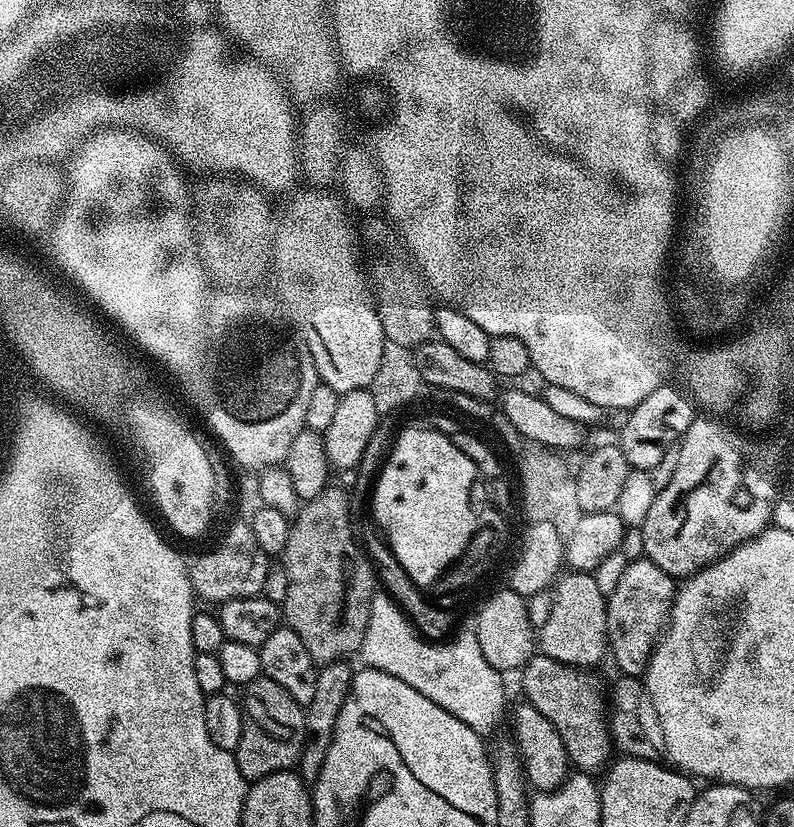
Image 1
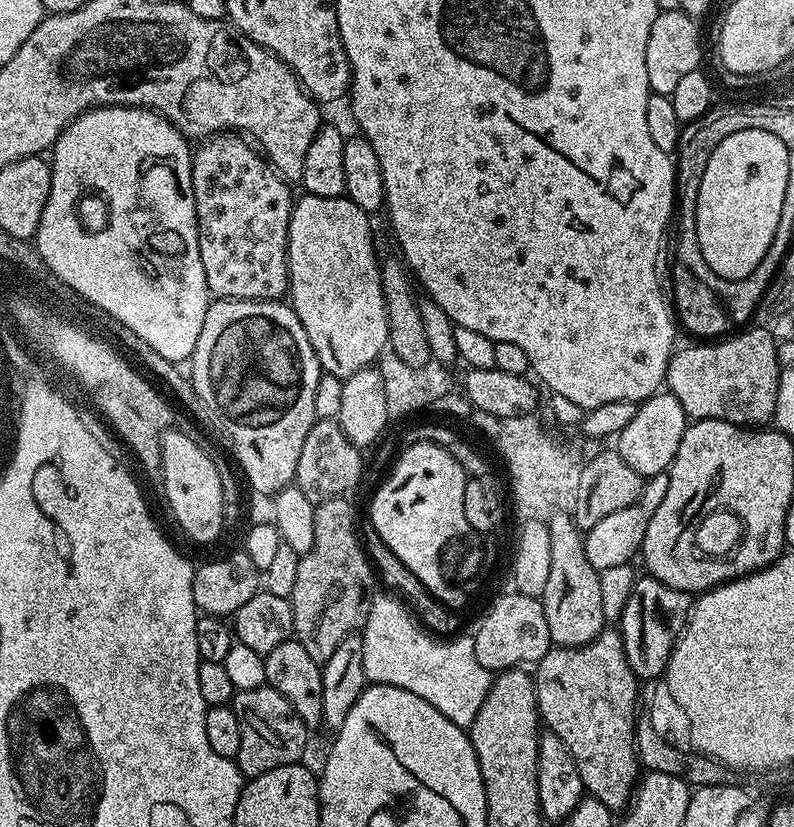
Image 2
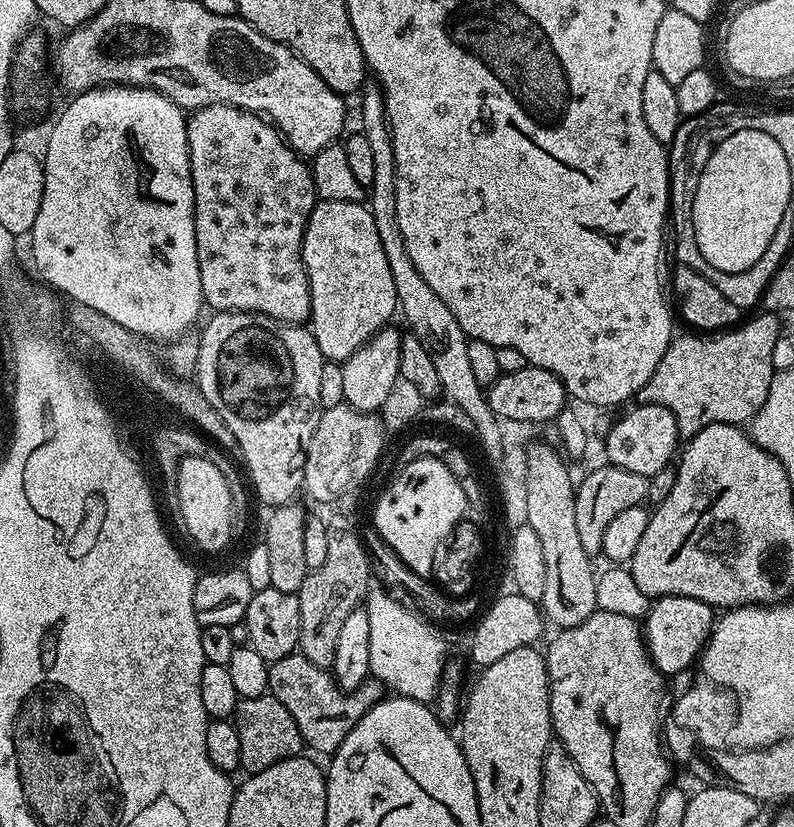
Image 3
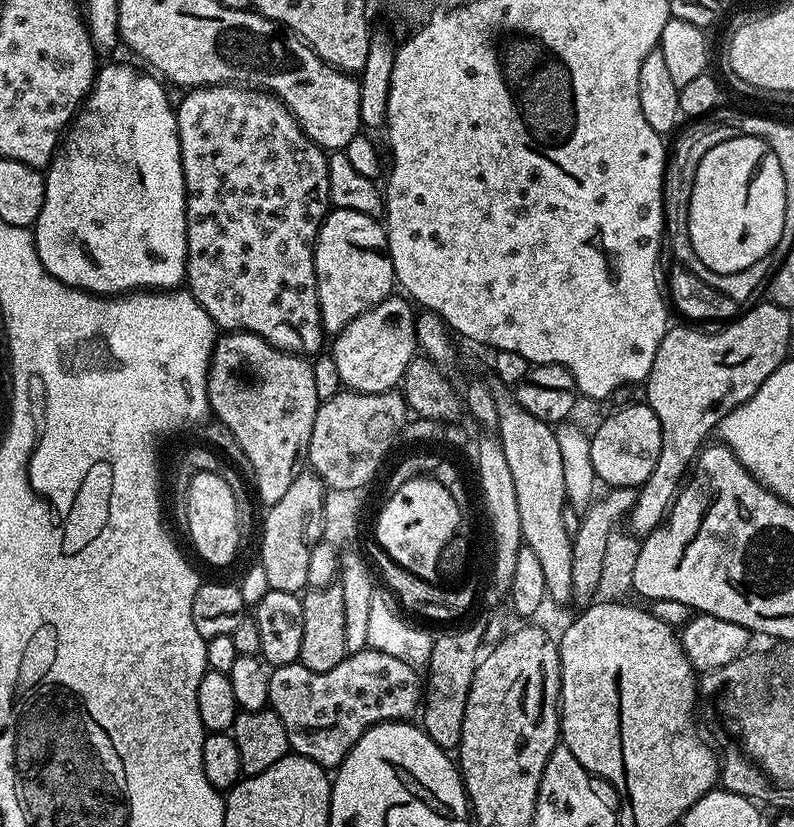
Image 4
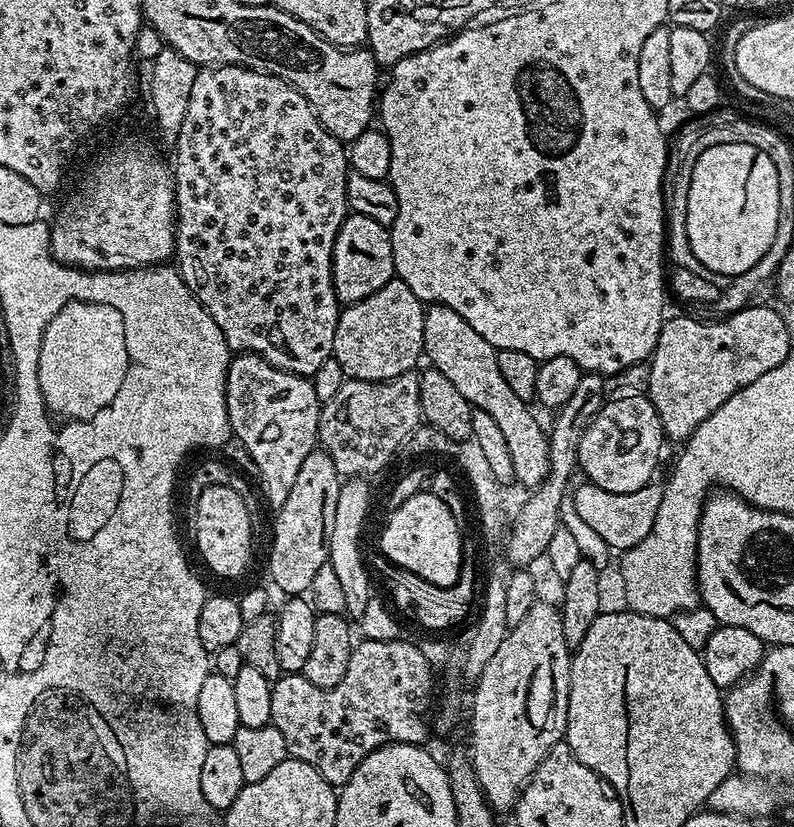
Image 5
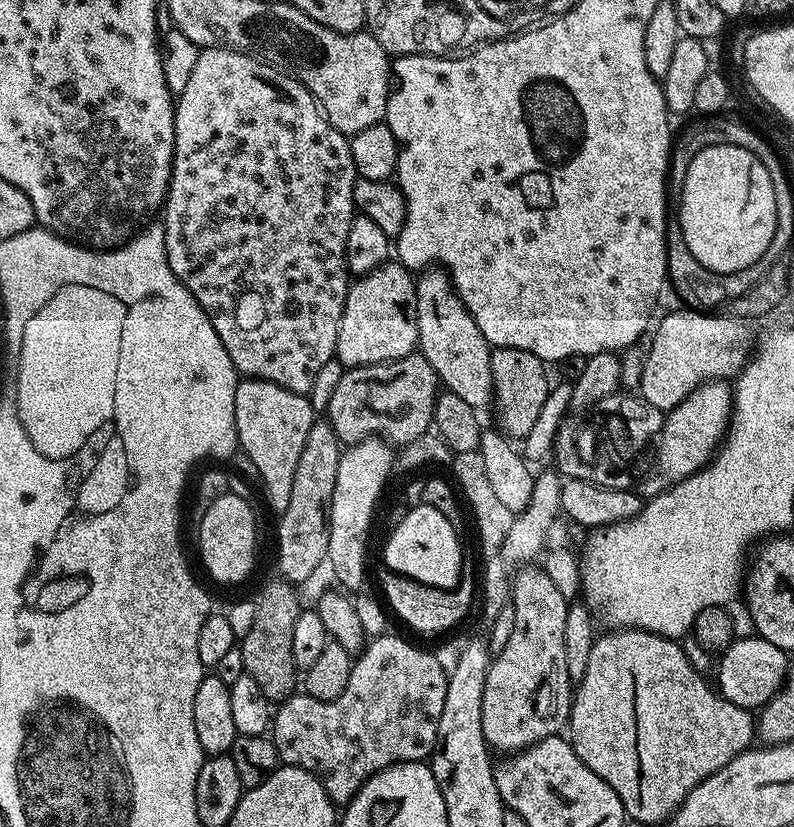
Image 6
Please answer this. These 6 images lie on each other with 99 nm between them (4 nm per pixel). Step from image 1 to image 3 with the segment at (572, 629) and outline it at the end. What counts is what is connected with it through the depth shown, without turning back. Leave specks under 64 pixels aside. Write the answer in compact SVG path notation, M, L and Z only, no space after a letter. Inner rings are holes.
M536 444L527 449L528 476L525 480L528 524L538 534L538 542L542 542L542 554L546 557L546 590L542 594L539 603L542 605L542 612L549 621L556 623L557 629L573 628L590 614L598 611L596 605L596 581L597 573L592 573L593 557L582 550L582 542L578 539L578 526L574 523L574 502L576 501L576 489L574 479L568 473L564 465L565 457L559 451L555 452L548 444Z

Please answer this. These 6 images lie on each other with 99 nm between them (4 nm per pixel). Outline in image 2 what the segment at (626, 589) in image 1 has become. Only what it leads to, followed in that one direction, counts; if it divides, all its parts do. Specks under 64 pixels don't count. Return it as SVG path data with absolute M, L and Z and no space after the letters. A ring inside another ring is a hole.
M644 574L635 581L629 600L618 621L622 646L626 650L626 662L637 681L655 681L665 674L672 647L688 621L694 600L689 593L679 592L650 575Z

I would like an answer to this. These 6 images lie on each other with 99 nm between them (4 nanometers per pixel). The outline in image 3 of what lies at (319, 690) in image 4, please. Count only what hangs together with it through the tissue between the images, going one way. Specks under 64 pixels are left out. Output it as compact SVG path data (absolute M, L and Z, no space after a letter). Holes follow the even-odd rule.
M299 654L287 656L268 666L268 692L274 698L278 698L278 702L282 702L282 706L286 706L286 710L290 712L290 718L294 718L294 726L298 726L298 730L302 734L305 745L309 749L312 747L316 752L325 752L325 754L336 752L338 746L342 746L346 734L350 734L350 730L354 730L356 723L380 701L382 698L380 691L382 691L380 681L368 678L352 692L343 692L336 685L336 680L329 669L314 666L314 662L310 662L305 656Z

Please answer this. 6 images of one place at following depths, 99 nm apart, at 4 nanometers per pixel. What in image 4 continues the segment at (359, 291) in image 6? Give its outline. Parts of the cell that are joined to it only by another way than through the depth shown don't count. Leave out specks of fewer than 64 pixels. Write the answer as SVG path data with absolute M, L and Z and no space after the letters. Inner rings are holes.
M399 295L389 296L350 322L350 326L346 326L333 339L336 341L332 348L330 344L330 355L334 358L334 366L338 366L338 378L345 389L366 394L393 391L403 381L406 366L417 359L417 313L412 312L413 305L403 295Z

